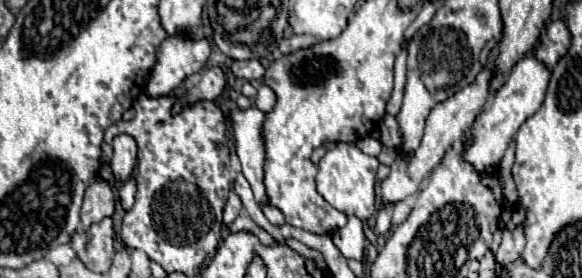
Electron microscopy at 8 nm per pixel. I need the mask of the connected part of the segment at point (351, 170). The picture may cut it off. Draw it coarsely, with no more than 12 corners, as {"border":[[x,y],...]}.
{"border":[[336,143],[318,163],[316,189],[338,211],[376,211],[376,157]]}

